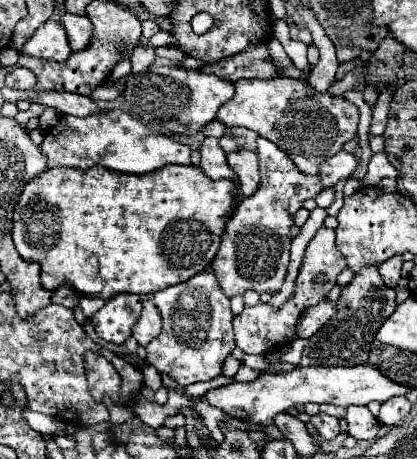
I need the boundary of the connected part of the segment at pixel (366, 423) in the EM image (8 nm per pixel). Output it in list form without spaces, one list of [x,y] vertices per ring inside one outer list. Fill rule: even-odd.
[[[348,406],[346,408],[348,434],[356,440],[374,440],[380,430],[380,422],[370,414],[366,406]]]

